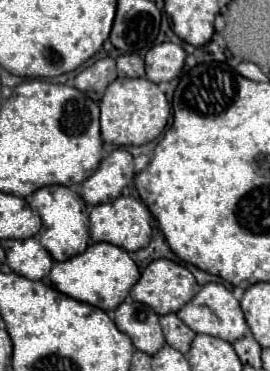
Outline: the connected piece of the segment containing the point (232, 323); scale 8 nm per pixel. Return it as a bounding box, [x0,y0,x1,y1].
[177,283,251,343]

